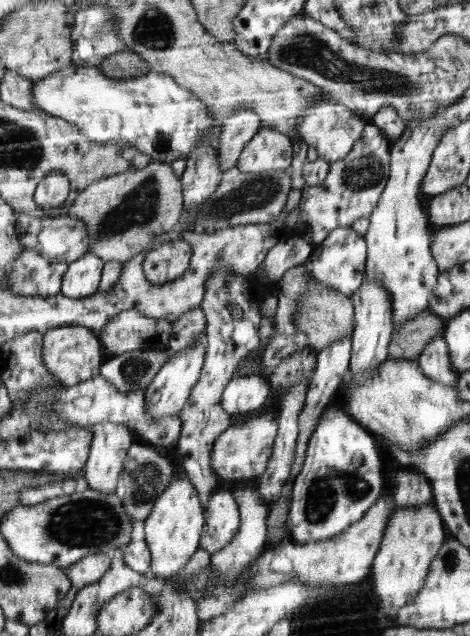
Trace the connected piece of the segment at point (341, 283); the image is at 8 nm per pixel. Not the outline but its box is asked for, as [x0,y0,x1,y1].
[308,227,367,296]

